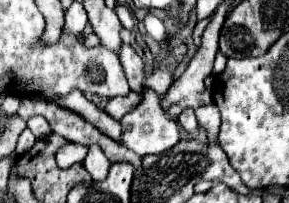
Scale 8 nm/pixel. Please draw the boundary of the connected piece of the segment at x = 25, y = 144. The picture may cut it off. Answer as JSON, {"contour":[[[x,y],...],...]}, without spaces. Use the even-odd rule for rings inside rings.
{"contour":[[[26,128],[22,134],[20,134],[20,138],[18,138],[18,144],[16,144],[16,152],[26,152],[26,150],[30,150],[32,146],[34,146],[34,142],[36,142],[36,138],[34,138],[34,134]]]}

